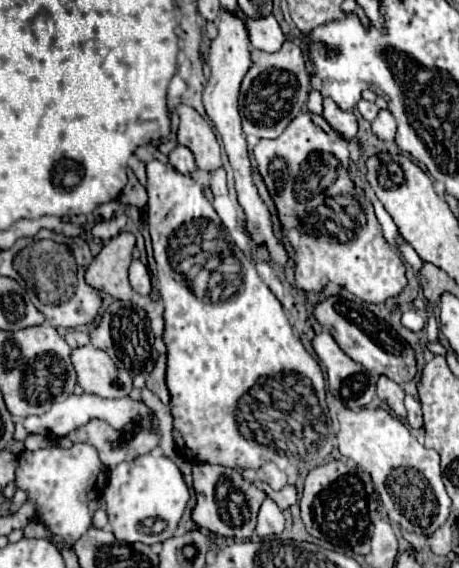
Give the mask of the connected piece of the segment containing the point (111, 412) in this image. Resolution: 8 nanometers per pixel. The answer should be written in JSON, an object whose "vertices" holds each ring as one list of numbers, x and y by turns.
{"vertices":[[83,392,81,396,73,394,73,396,69,396,67,400,57,402,55,406,51,406,49,412,45,412,45,414,41,414,41,416,25,418,23,426,25,426,25,430,27,430,29,434,41,434,41,436,45,436,45,438,55,438,55,436,61,438,61,436,73,432,75,428,87,424,87,422,93,420,93,418,99,418,99,420,109,422,115,430,123,430,123,428,125,428,129,422,133,422,137,416,145,416,145,414,153,414,153,412,151,412,143,402,137,402,137,400,129,398,129,396,119,398,119,400,107,400,107,398,101,398,101,396]]}

